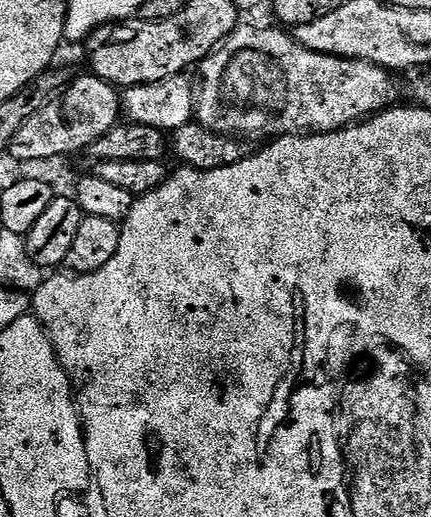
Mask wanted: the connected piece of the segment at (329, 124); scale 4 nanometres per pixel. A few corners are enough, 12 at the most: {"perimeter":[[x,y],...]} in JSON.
{"perimeter":[[239,25],[199,64],[217,135],[341,131],[394,76]]}

